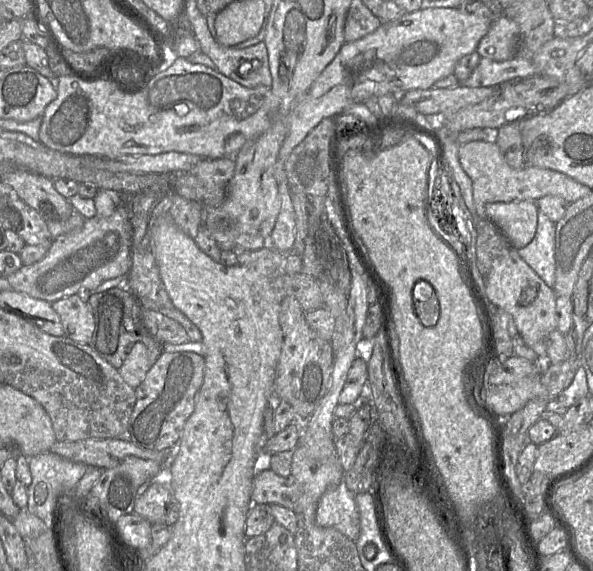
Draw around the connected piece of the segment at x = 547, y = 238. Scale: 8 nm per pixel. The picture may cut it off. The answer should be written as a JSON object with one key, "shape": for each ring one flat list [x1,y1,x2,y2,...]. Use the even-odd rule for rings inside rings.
{"shape":[[538,209,537,228,532,241,518,249,520,257,553,289,555,285,556,223]]}

